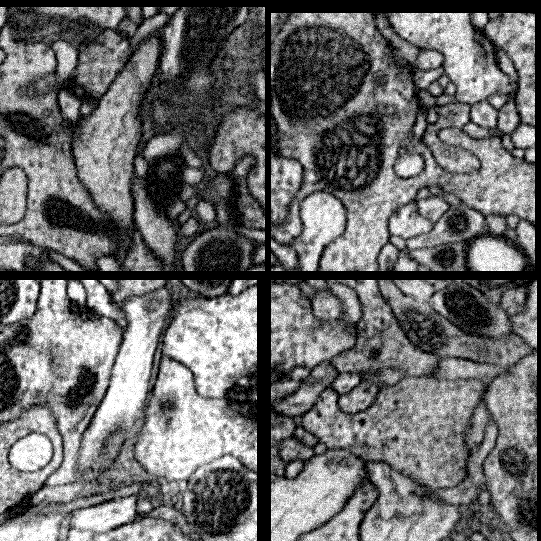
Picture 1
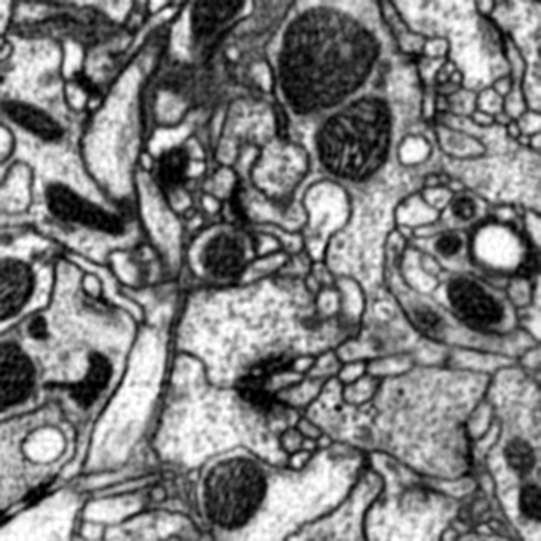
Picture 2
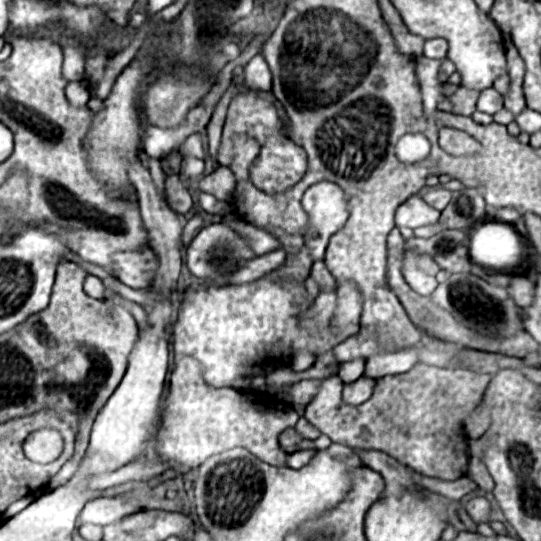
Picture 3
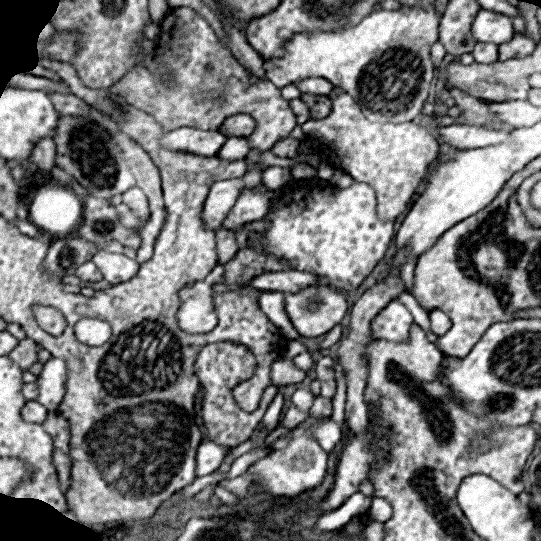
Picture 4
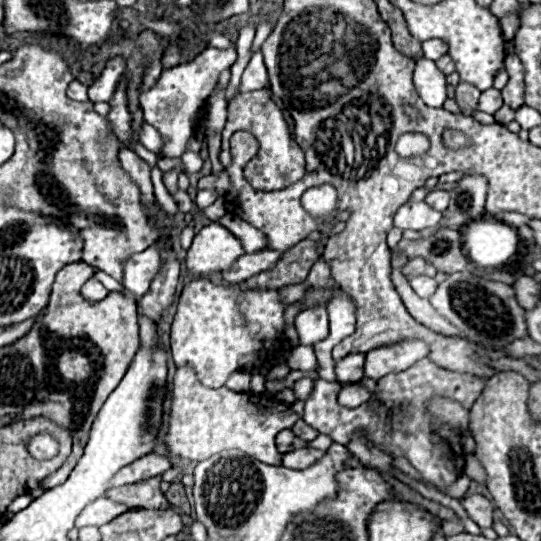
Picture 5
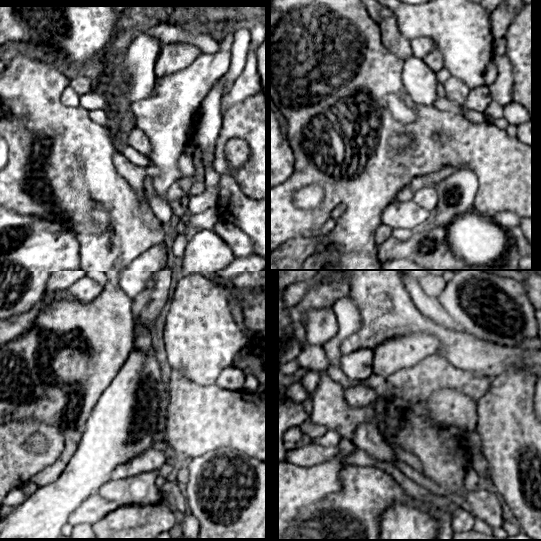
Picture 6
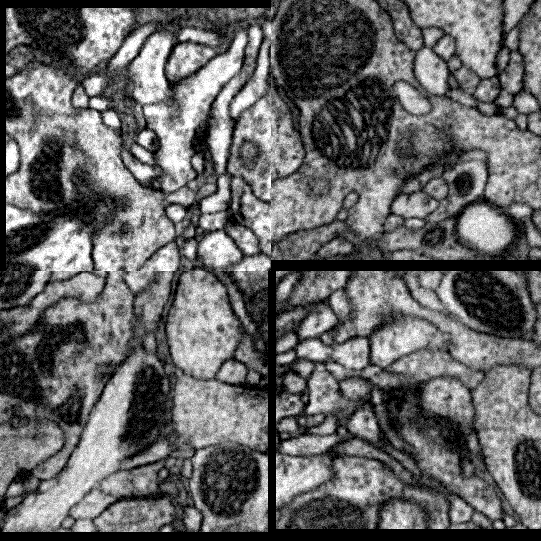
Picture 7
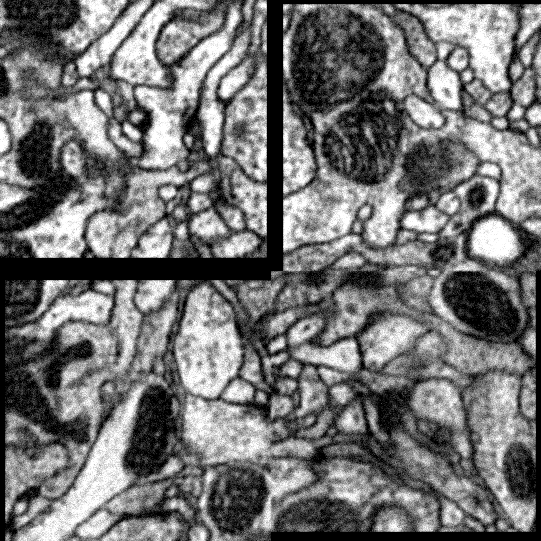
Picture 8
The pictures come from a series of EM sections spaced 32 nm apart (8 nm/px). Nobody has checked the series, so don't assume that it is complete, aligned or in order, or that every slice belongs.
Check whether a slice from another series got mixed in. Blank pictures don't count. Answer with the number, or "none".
none

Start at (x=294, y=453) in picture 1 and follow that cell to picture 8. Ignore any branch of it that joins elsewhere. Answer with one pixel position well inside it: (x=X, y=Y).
(x=277, y=432)

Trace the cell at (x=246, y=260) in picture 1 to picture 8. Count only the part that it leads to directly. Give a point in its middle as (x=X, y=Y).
(x=207, y=226)

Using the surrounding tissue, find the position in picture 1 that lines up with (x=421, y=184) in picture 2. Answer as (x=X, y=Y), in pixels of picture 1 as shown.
(x=415, y=196)

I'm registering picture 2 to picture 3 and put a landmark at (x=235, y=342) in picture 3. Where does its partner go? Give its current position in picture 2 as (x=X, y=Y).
(x=235, y=342)

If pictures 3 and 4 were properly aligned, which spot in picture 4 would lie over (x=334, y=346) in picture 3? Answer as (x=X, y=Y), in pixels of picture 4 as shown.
(x=241, y=176)

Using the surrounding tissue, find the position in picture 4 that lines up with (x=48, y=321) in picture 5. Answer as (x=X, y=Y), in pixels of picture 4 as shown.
(x=495, y=309)

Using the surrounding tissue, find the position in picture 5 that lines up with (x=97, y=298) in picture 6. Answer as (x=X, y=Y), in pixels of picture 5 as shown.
(x=103, y=301)

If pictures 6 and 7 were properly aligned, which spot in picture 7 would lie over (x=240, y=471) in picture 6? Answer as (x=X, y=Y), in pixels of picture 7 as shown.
(x=243, y=464)

